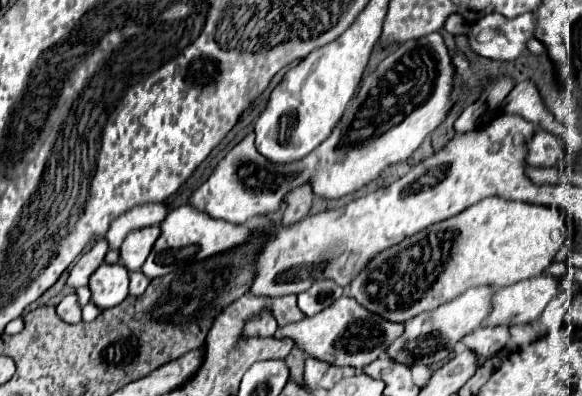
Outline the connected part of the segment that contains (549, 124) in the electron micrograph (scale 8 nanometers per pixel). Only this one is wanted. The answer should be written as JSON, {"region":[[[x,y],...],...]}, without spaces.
{"region":[[[521,82],[521,84],[517,84],[509,92],[509,96],[503,100],[501,110],[505,114],[519,114],[525,120],[535,122],[535,124],[543,126],[547,132],[557,134],[557,136],[559,136],[559,130],[565,130],[565,126],[559,124],[553,118],[553,114],[545,108],[545,104],[543,104],[537,88],[533,86],[533,82]]]}

